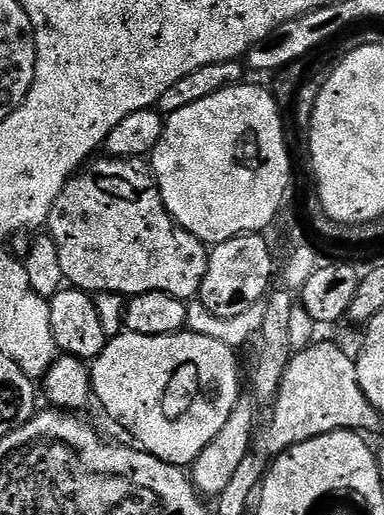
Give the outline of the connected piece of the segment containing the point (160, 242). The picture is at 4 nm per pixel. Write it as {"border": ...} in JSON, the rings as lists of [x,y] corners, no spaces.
{"border":[[[110,157],[105,160],[95,160],[85,171],[71,177],[50,209],[48,235],[56,243],[60,271],[64,271],[66,281],[73,288],[91,295],[121,293],[129,299],[139,297],[141,293],[167,293],[184,302],[197,298],[208,271],[210,254],[207,246],[174,222],[174,217],[162,202],[149,160],[140,157]]]}

